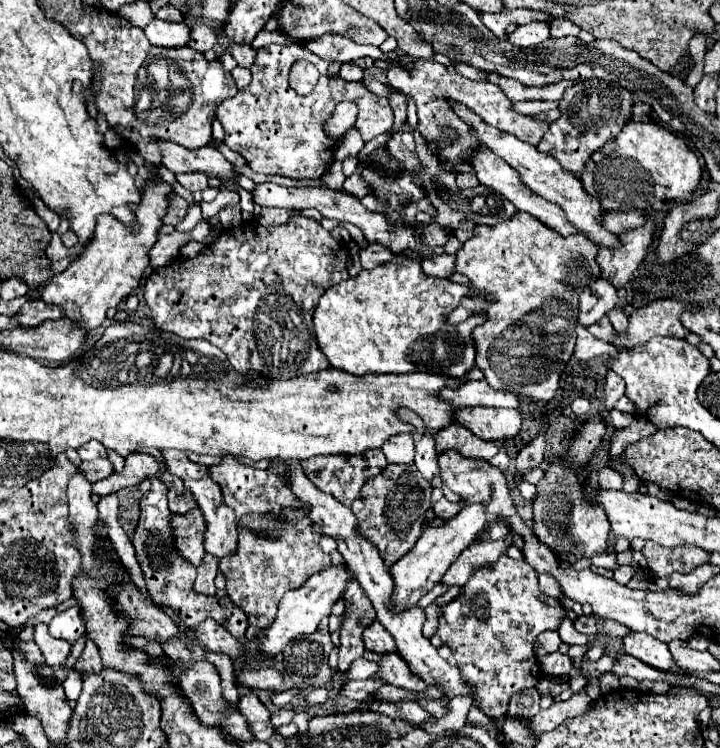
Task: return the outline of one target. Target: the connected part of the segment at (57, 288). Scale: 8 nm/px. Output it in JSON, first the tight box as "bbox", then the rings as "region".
{"bbox":[39,176,171,332],"region":[[[155,176],[155,182],[147,180],[147,186],[143,188],[141,204],[133,208],[139,222],[137,234],[133,234],[127,226],[123,226],[111,214],[101,214],[97,218],[95,236],[89,242],[89,246],[85,246],[83,254],[77,260],[73,260],[61,274],[55,274],[51,282],[45,282],[39,298],[45,304],[59,306],[65,318],[69,318],[71,322],[77,322],[83,332],[91,332],[99,328],[109,308],[115,308],[129,294],[137,292],[143,270],[149,266],[149,250],[157,242],[157,234],[163,224],[161,218],[167,212],[169,192],[171,192],[171,186],[163,182],[159,176]]]}

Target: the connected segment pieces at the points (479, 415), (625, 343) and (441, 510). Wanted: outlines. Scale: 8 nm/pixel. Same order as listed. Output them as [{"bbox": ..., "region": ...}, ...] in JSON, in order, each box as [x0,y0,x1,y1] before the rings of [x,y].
[{"bbox":[455,408,521,440],"region":[[[459,408],[455,422],[481,440],[509,440],[521,430],[519,410],[505,408]]]},{"bbox":[611,300,689,348],"region":[[[653,300],[651,304],[641,306],[631,312],[627,330],[617,332],[617,336],[611,344],[617,348],[631,348],[637,344],[645,344],[653,336],[683,338],[689,332],[681,324],[679,316],[687,308],[689,306],[675,302],[675,300]]]},{"bbox":[433,498,459,520],"region":[[[441,498],[439,502],[435,502],[433,504],[433,512],[435,512],[435,516],[437,518],[443,518],[443,520],[451,520],[457,512],[459,512],[459,504],[455,504],[455,502],[449,502],[447,498]]]}]

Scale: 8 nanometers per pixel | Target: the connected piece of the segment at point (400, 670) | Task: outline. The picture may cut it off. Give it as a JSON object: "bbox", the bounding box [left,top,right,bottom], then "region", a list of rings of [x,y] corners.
{"bbox":[373,652,427,692],"region":[[[395,652],[393,654],[383,654],[381,660],[379,660],[379,668],[381,670],[373,678],[383,678],[391,686],[399,686],[399,688],[405,688],[409,692],[427,690],[427,684],[423,680],[419,680],[417,676],[413,676],[407,662]]]}

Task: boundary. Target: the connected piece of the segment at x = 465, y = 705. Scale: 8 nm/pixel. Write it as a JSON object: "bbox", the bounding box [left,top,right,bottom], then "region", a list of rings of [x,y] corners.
{"bbox":[421,698,471,732],"region":[[[453,698],[449,700],[449,712],[447,716],[439,718],[439,720],[427,720],[421,728],[427,730],[427,732],[445,732],[445,730],[459,730],[461,726],[465,726],[465,720],[467,720],[467,712],[471,708],[471,698]]]}

